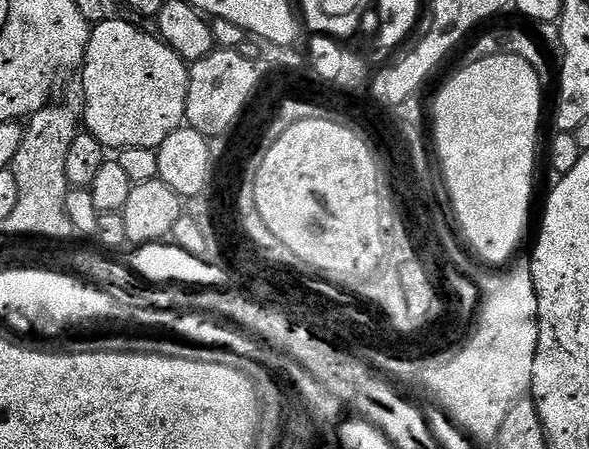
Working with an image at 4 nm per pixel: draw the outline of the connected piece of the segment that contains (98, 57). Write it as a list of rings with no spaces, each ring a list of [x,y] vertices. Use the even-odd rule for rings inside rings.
[[[108,17],[91,29],[91,40],[81,64],[83,71],[83,111],[81,123],[86,134],[97,137],[108,149],[124,147],[154,147],[158,149],[187,117],[187,76],[189,64],[158,34],[142,31],[123,19]]]

